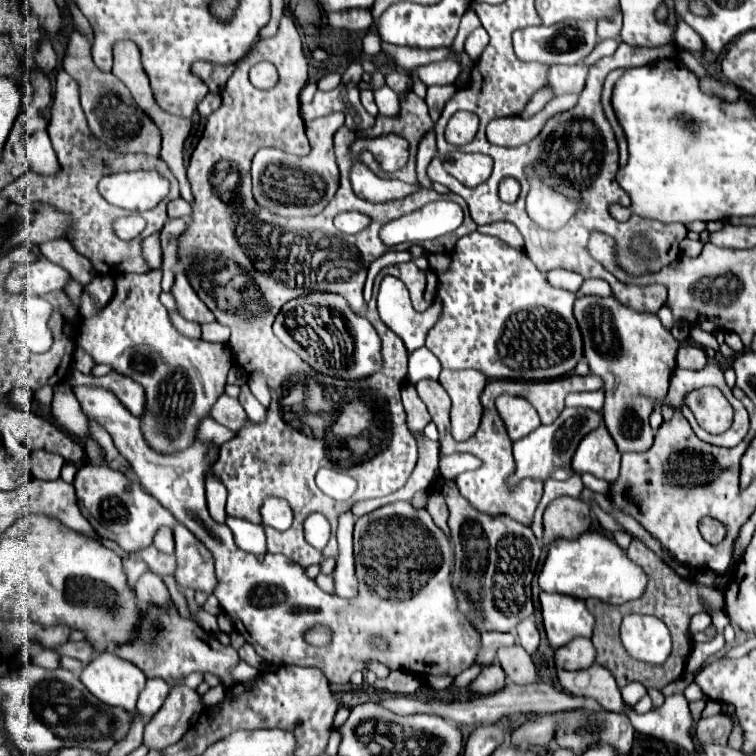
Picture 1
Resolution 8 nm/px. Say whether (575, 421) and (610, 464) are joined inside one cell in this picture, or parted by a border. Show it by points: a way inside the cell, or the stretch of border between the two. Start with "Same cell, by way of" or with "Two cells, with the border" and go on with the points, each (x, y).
Two cells, with the border (575, 472), (572, 469), (571, 462), (580, 441), (583, 441), (584, 437), (588, 436), (588, 433), (597, 429), (600, 423), (603, 422)

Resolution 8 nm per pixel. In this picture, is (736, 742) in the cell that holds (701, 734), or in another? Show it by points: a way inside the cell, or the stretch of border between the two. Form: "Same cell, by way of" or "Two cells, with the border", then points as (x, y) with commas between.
Two cells, with the border (727, 746), (728, 737), (730, 736), (733, 727), (732, 718), (729, 716), (729, 713)

